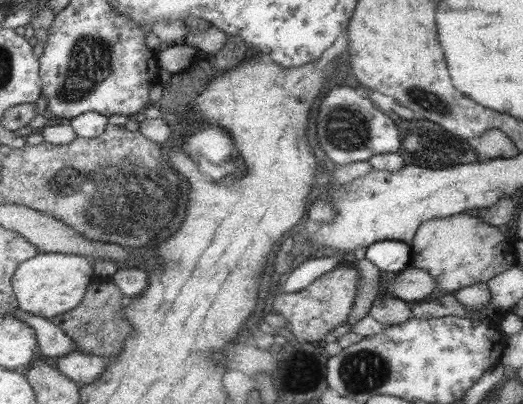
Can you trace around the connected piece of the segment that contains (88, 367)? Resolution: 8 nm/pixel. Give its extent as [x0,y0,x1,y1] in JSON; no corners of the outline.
[56,350,106,385]

